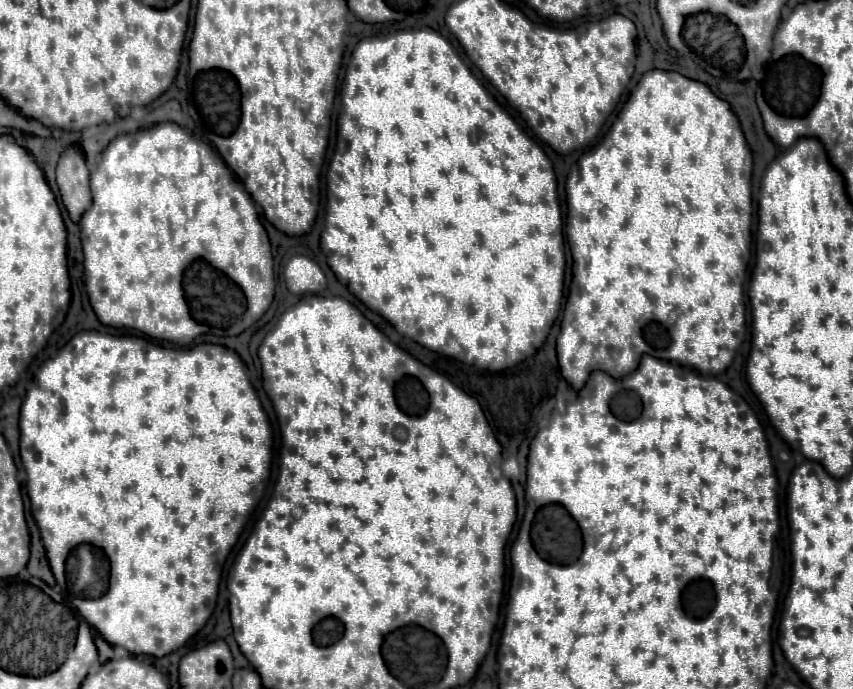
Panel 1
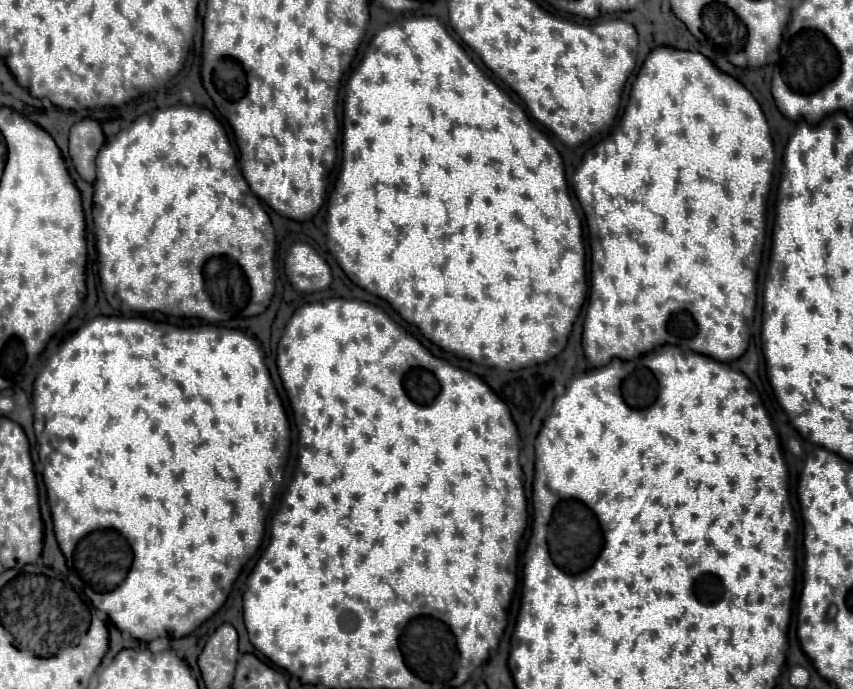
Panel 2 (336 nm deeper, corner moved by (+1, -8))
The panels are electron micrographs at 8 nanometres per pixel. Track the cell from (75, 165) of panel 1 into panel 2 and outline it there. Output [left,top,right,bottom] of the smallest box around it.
[69,119,105,183]

